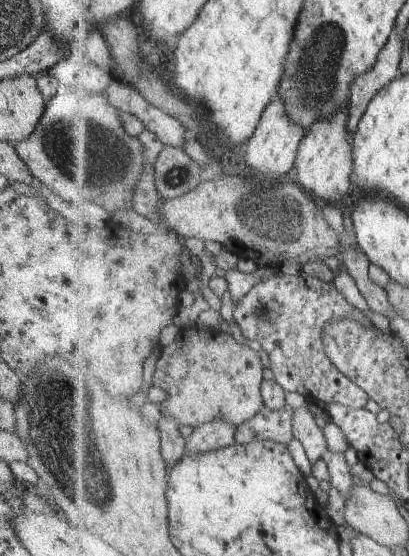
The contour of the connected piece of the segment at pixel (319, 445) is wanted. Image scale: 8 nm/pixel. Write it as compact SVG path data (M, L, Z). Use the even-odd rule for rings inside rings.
M310 408L294 409L292 428L294 437L302 444L311 465L322 461L322 457L329 449L328 441Z

